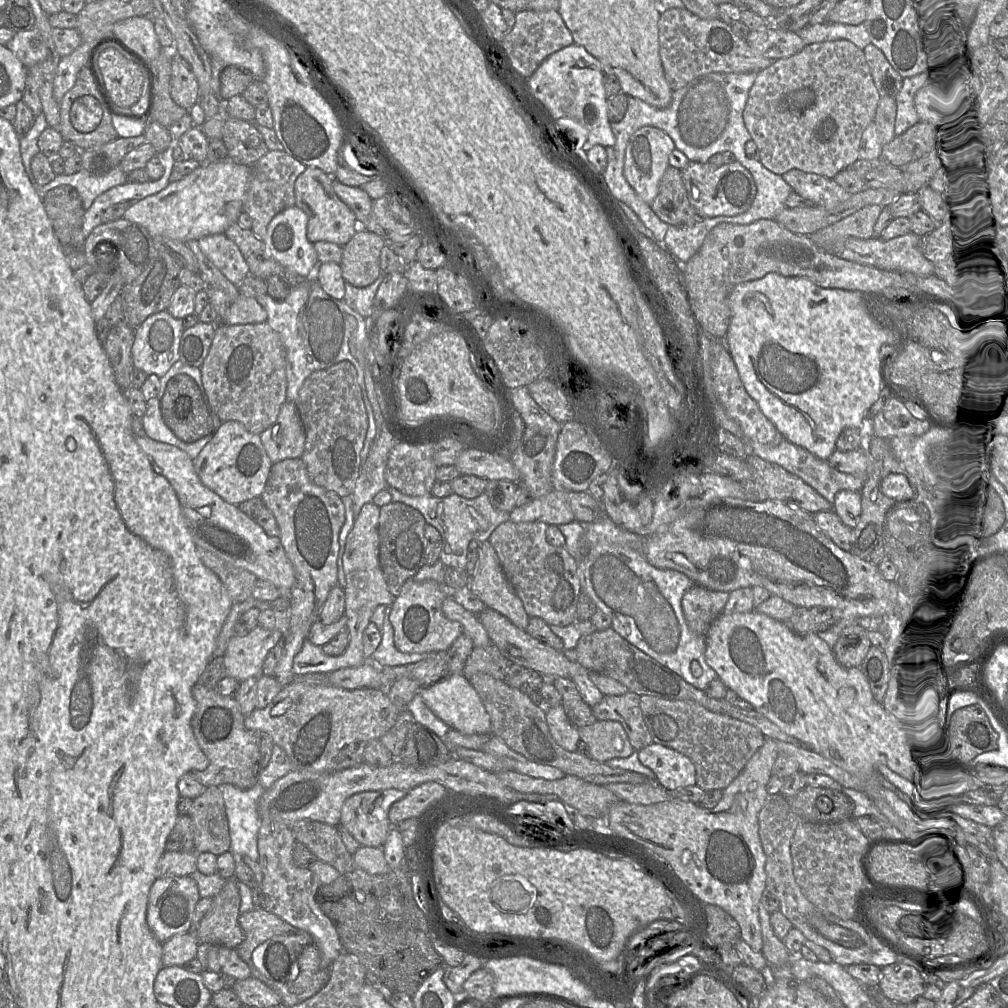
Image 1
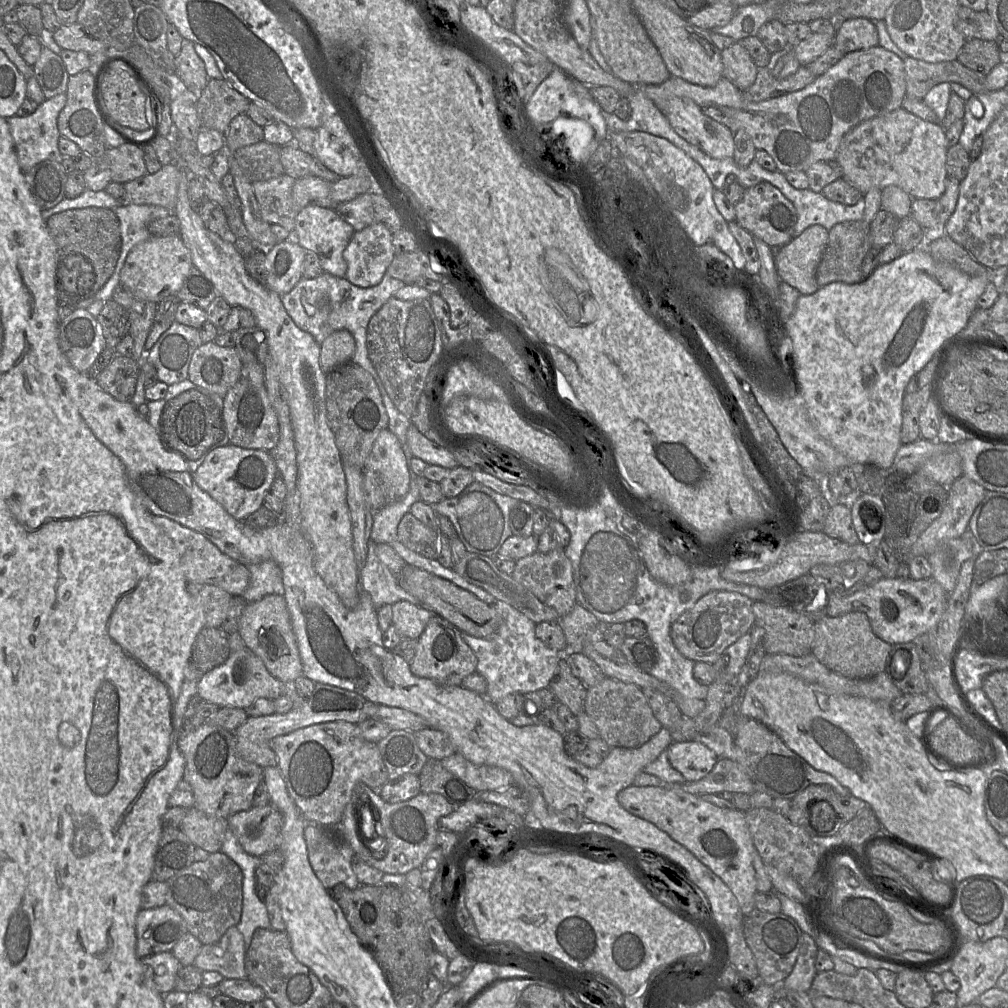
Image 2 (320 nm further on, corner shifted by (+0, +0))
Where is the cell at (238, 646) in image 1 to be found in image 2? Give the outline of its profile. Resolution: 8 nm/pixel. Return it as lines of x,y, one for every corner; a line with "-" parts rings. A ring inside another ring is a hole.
249,648
231,652
221,665
204,673
198,681
197,694
219,707
247,708
256,699
264,697
275,700
286,693
287,683
272,676
263,661

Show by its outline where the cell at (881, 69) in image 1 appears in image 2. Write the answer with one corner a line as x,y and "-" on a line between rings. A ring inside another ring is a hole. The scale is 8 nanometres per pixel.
908,56
903,61
907,98
922,100
932,87
943,82
959,83
973,94
990,92
986,75
969,69
957,59
930,63

